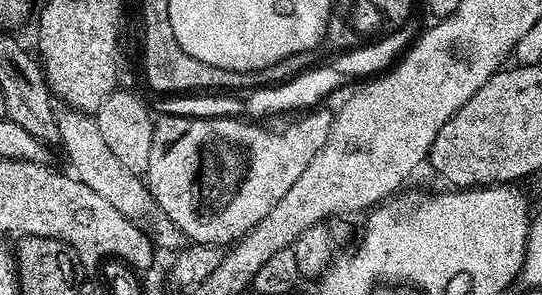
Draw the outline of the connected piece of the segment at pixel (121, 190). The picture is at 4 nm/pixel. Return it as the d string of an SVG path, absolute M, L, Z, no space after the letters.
M69 107L63 110L58 113L58 130L60 148L66 152L66 157L70 160L69 172L77 177L80 183L84 183L84 187L92 187L96 195L101 195L111 207L116 207L120 215L145 227L159 250L177 251L183 248L188 238L182 234L180 227L176 227L176 223L172 223L172 219L168 219L168 215L164 215L160 203L156 203L145 180L139 174L128 171L128 167L123 167L120 159L112 155L108 143L104 143L104 134L98 126L97 116Z

